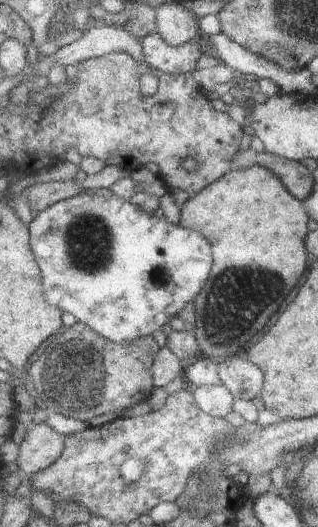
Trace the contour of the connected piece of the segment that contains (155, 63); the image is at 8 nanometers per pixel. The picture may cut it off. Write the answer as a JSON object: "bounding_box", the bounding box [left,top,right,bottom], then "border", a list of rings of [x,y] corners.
{"bounding_box":[142,32,204,76],"border":[[[154,32],[142,39],[142,47],[146,61],[151,67],[177,76],[197,70],[199,58],[204,54],[199,49],[201,42],[200,38],[183,46],[171,46],[158,32]]]}

